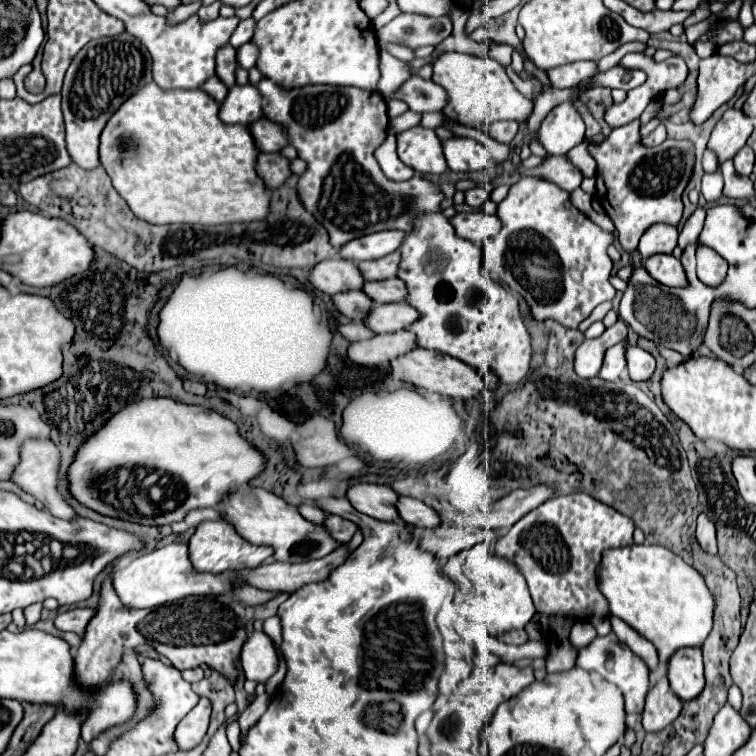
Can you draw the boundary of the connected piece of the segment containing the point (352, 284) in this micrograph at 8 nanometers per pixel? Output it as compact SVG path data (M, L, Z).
M334 258L334 260L324 260L322 264L316 264L310 270L310 282L318 290L334 296L340 292L362 290L366 280L352 260Z

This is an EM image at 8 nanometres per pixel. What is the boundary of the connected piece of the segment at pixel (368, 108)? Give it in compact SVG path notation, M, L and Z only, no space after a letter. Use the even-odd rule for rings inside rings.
M262 80L258 90L268 100L266 118L286 126L300 158L308 162L308 170L298 184L298 194L320 224L326 226L330 242L336 248L382 230L410 232L418 216L440 212L444 194L434 182L422 176L396 182L386 178L378 166L374 150L386 140L390 120L386 100L380 92L322 84L276 88L272 80Z

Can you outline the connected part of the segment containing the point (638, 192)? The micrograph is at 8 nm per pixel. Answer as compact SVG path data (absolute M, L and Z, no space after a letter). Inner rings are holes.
M640 120L614 128L612 134L594 150L598 164L598 178L602 178L604 190L596 192L598 202L614 222L618 230L620 246L626 252L638 248L640 236L658 222L676 226L682 218L682 192L692 174L694 146L686 140L670 144L670 156L656 156L658 148L648 148L640 138ZM610 138L614 144L610 144Z

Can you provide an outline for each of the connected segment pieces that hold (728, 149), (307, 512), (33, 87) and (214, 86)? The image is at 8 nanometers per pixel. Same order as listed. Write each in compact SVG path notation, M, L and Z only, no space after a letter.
M726 110L722 120L714 126L708 140L708 148L716 154L718 166L730 160L752 134L752 120L746 118L740 110Z
M302 504L298 510L306 516L306 520L316 520L314 524L324 522L324 520L328 518L328 512L324 512L322 508L318 508L318 506L314 506L314 504Z
M39 49L32 61L33 70L25 79L25 87L31 93L40 93L46 85L46 79L41 71L43 49Z
M218 76L206 80L206 84L202 86L202 90L208 92L216 102L224 102L224 98L228 96L228 88L226 88L226 84L222 80L218 80Z

